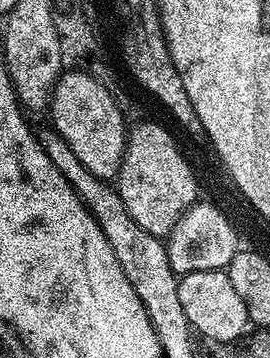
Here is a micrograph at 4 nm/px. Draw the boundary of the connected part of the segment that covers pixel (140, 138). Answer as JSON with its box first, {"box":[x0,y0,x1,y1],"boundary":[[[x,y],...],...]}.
{"box":[114,121,198,237],"boundary":[[[140,121],[129,130],[124,160],[114,186],[122,197],[122,205],[126,205],[126,213],[130,213],[146,233],[166,237],[182,213],[197,202],[198,198],[193,194],[193,175],[185,167],[186,161],[176,154],[171,139],[160,128],[148,127]]]}

